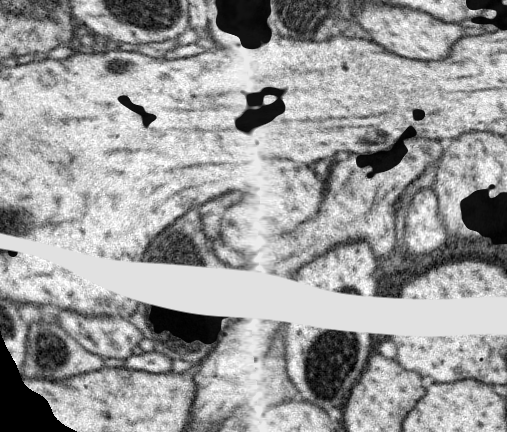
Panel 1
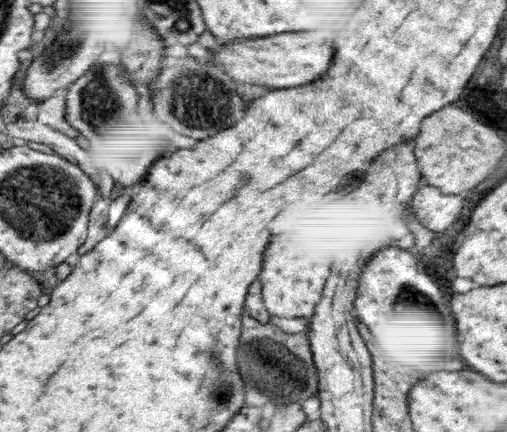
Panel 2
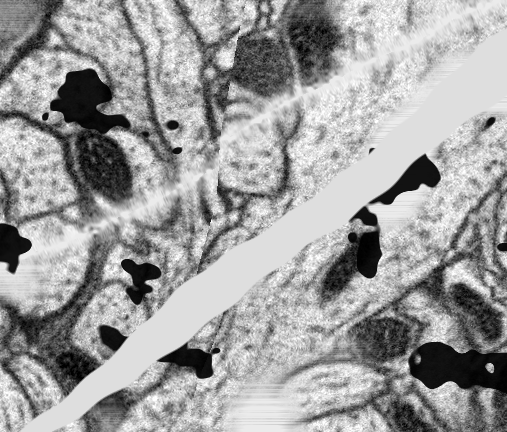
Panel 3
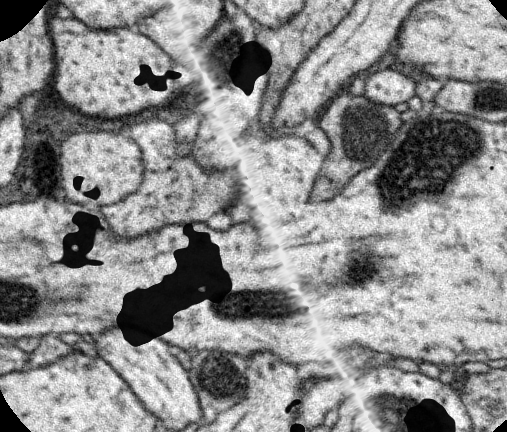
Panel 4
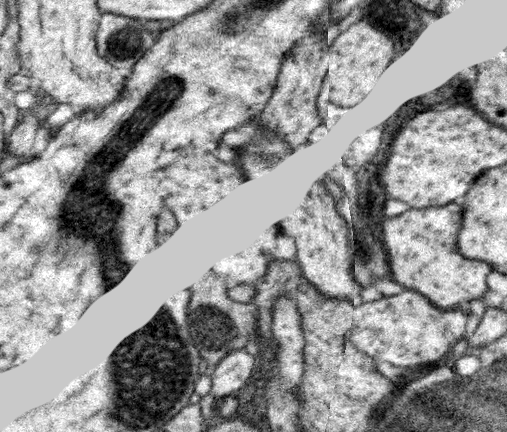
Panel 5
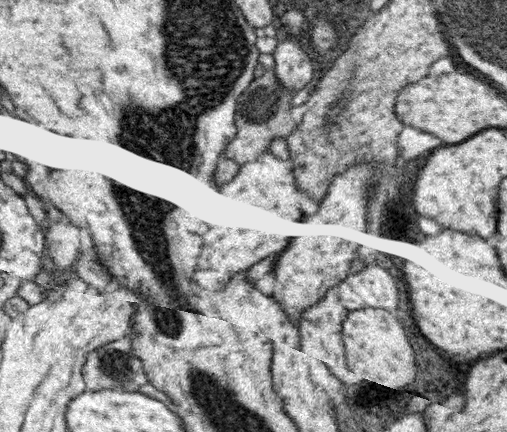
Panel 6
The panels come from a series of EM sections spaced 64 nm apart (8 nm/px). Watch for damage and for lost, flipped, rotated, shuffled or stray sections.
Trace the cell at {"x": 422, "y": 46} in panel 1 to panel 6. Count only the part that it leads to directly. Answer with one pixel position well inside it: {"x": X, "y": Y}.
{"x": 113, "y": 418}

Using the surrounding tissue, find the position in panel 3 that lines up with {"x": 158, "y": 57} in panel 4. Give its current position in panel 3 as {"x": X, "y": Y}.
{"x": 48, "y": 222}

